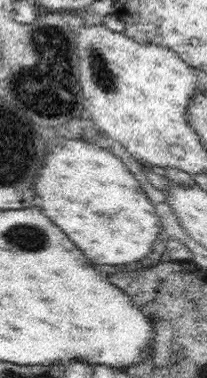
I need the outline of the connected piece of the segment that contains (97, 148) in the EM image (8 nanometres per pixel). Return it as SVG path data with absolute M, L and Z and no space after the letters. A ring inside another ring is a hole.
M58 138L36 180L42 208L94 264L122 266L140 262L154 248L162 230L160 217L128 165L100 145L84 139Z

